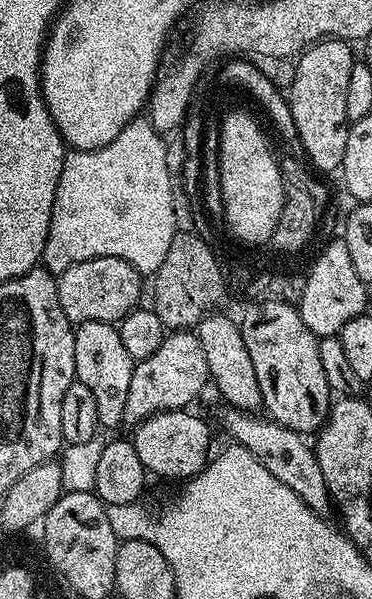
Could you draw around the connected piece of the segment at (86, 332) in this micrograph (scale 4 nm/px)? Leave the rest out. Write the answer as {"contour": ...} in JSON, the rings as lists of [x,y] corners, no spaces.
{"contour":[[[84,322],[74,328],[74,349],[76,366],[74,374],[77,383],[88,386],[96,398],[96,414],[103,429],[123,427],[124,405],[128,402],[128,385],[132,382],[136,361],[124,350],[120,334],[114,324]]]}

